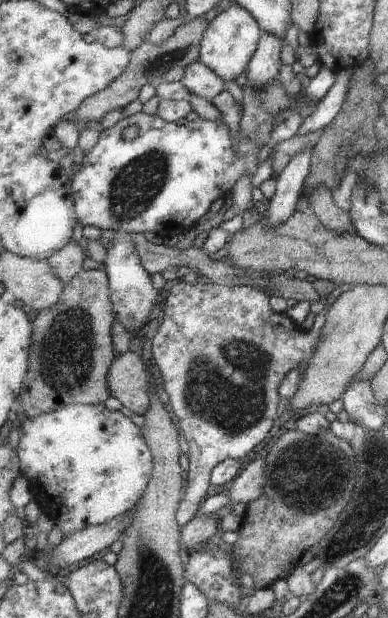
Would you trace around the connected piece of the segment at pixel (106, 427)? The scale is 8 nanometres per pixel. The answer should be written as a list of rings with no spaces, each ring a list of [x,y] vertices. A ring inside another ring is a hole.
[[[74,403],[52,413],[27,418],[23,422],[18,451],[23,462],[23,474],[34,482],[36,496],[40,498],[42,494],[48,494],[54,499],[61,498],[64,504],[61,510],[46,510],[46,500],[38,502],[44,506],[44,512],[54,518],[54,524],[62,530],[64,537],[71,537],[89,526],[114,521],[138,507],[155,473],[155,454],[148,444],[144,429],[132,417],[121,411],[109,410],[104,403]]]

